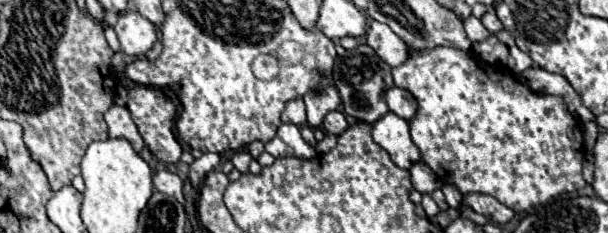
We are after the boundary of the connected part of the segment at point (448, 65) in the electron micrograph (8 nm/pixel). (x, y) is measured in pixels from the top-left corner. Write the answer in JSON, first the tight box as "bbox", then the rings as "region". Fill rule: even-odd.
{"bbox":[392,48,586,212],"region":[[[456,48],[412,50],[410,58],[392,70],[392,76],[394,84],[408,90],[418,102],[418,112],[410,120],[412,142],[444,184],[456,186],[462,194],[490,194],[514,212],[524,212],[562,192],[576,192],[586,186],[582,178],[582,126],[564,110],[560,98],[534,94],[520,86],[510,72],[486,66],[472,52]]]}

